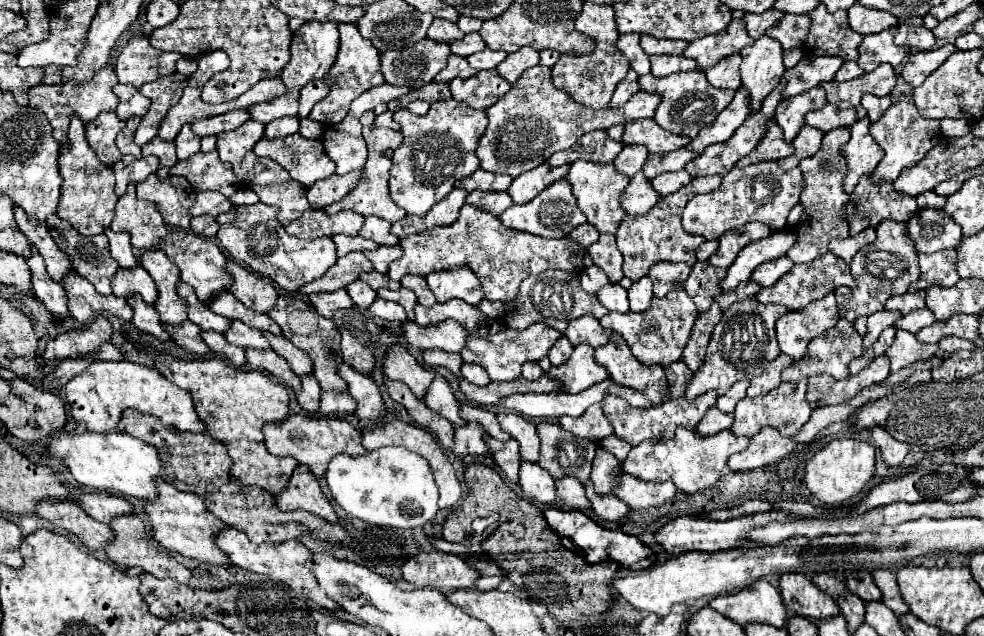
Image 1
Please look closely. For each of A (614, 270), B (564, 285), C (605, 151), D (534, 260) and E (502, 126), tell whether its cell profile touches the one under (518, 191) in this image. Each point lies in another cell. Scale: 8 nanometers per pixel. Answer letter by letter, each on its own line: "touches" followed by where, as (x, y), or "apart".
A: apart
B: apart
C: touches (555, 166)
D: apart
E: touches (529, 170)

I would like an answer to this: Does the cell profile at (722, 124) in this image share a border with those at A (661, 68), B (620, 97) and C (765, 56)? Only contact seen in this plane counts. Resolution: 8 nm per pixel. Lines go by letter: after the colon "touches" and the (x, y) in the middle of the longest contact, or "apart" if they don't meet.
A: apart
B: apart
C: touches (747, 97)

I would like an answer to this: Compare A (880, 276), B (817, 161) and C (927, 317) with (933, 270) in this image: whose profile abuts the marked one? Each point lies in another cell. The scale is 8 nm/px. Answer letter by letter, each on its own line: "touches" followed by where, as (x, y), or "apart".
A: touches (918, 272)
B: apart
C: apart

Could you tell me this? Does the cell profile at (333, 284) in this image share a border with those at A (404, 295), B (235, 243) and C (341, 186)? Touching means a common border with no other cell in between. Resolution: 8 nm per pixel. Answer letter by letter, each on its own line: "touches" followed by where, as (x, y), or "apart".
A: apart
B: touches (318, 277)
C: apart

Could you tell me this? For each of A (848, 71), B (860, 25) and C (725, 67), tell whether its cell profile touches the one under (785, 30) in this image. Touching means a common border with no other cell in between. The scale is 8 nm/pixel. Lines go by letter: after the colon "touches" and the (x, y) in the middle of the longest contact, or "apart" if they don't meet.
A: apart
B: apart
C: apart

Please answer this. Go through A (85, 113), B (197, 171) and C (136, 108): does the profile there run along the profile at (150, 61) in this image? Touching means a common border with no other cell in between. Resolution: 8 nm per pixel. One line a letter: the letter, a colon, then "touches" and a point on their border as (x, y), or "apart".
A: touches (116, 74)
B: apart
C: touches (129, 85)

